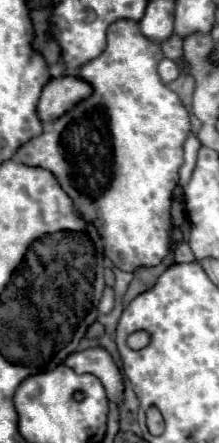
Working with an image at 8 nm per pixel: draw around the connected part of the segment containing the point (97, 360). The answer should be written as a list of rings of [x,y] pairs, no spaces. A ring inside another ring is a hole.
[[[97,346],[87,348],[85,352],[73,352],[67,356],[65,364],[77,374],[95,374],[101,380],[109,402],[117,406],[123,404],[123,376],[105,348]]]

